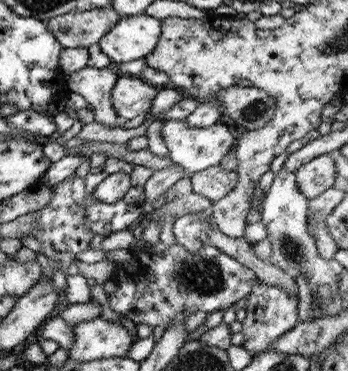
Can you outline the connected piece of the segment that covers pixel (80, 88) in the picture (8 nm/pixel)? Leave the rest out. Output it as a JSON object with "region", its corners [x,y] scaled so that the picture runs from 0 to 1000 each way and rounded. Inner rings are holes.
{"region":[[[239,181],[190,205],[181,226],[190,245],[227,251],[261,291],[261,318],[307,345],[345,342],[345,323],[319,291],[319,232],[342,202],[299,181]]]}

